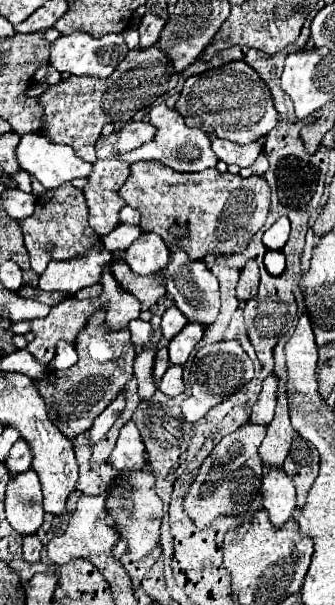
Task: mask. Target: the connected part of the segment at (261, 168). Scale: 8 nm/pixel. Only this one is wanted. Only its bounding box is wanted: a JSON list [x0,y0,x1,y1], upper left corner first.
[240,154,268,178]

